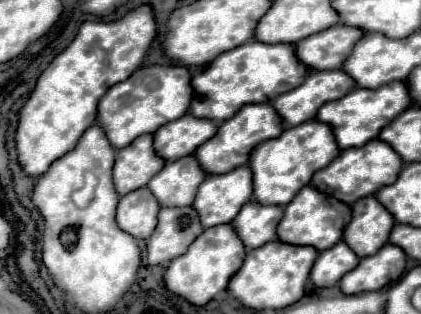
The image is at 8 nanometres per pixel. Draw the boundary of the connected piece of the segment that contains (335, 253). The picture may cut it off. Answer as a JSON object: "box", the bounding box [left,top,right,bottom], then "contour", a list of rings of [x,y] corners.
{"box":[309,242,359,286],"contour":[[[339,242],[333,248],[319,252],[309,278],[315,286],[335,286],[343,274],[357,266],[357,262],[359,258],[355,252],[345,242]]]}

